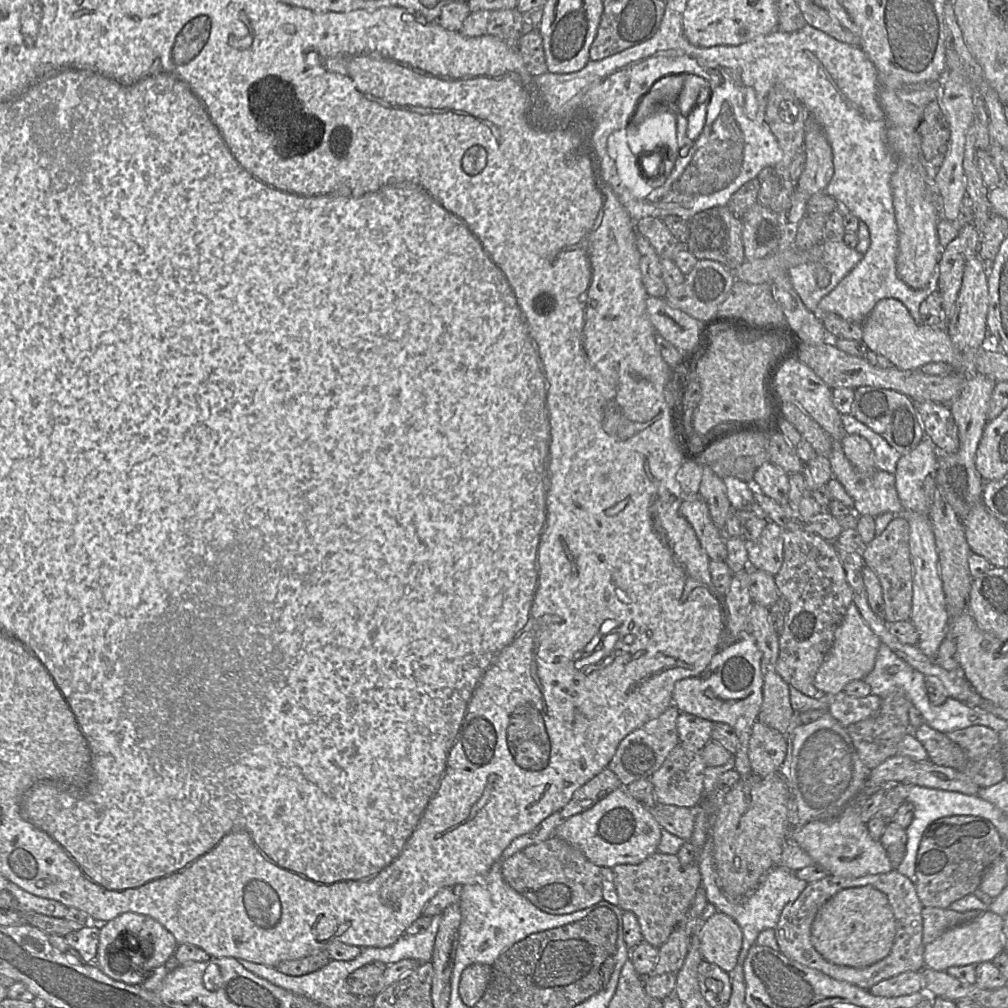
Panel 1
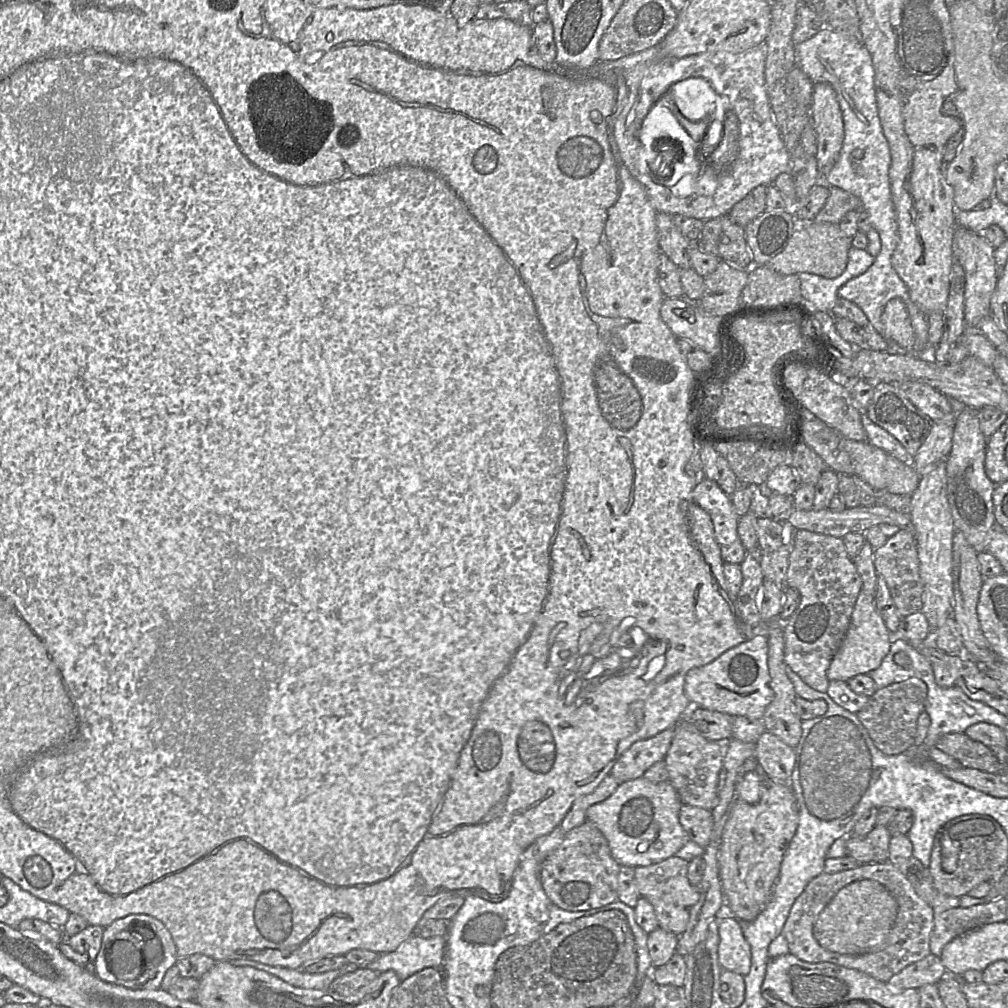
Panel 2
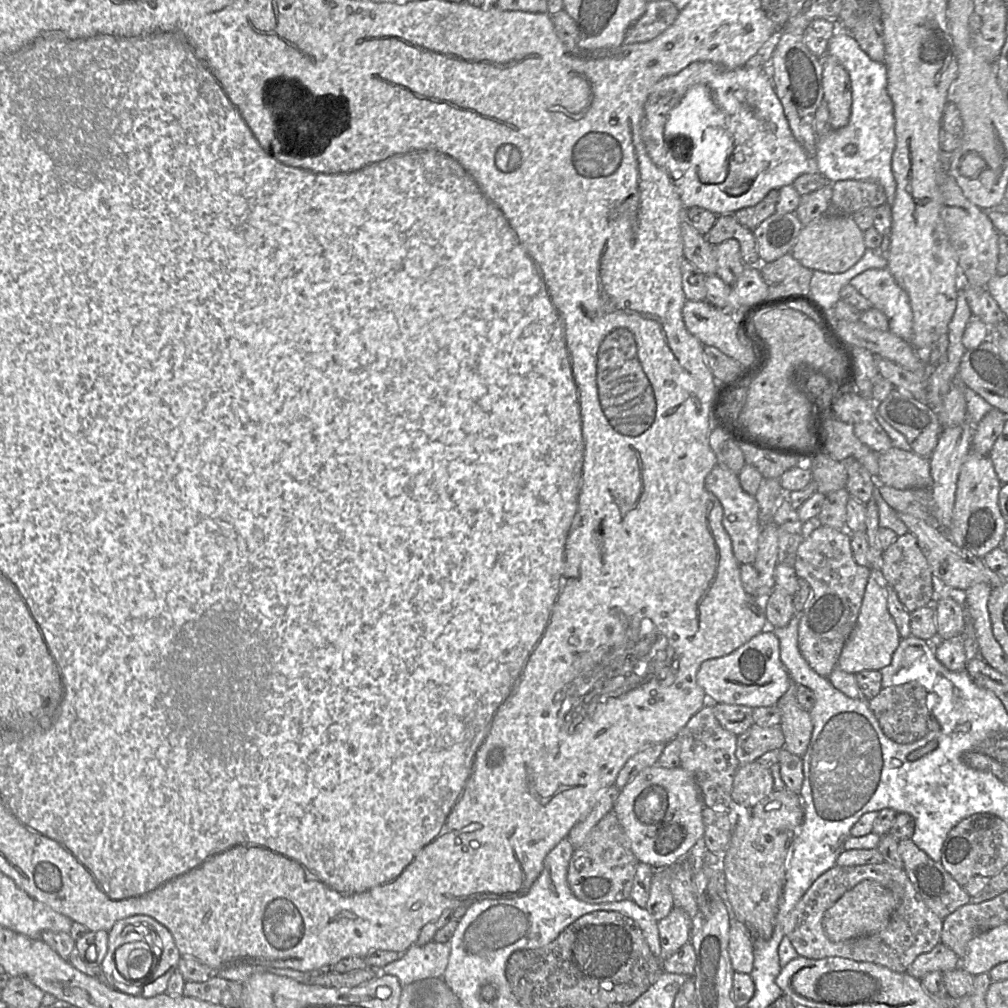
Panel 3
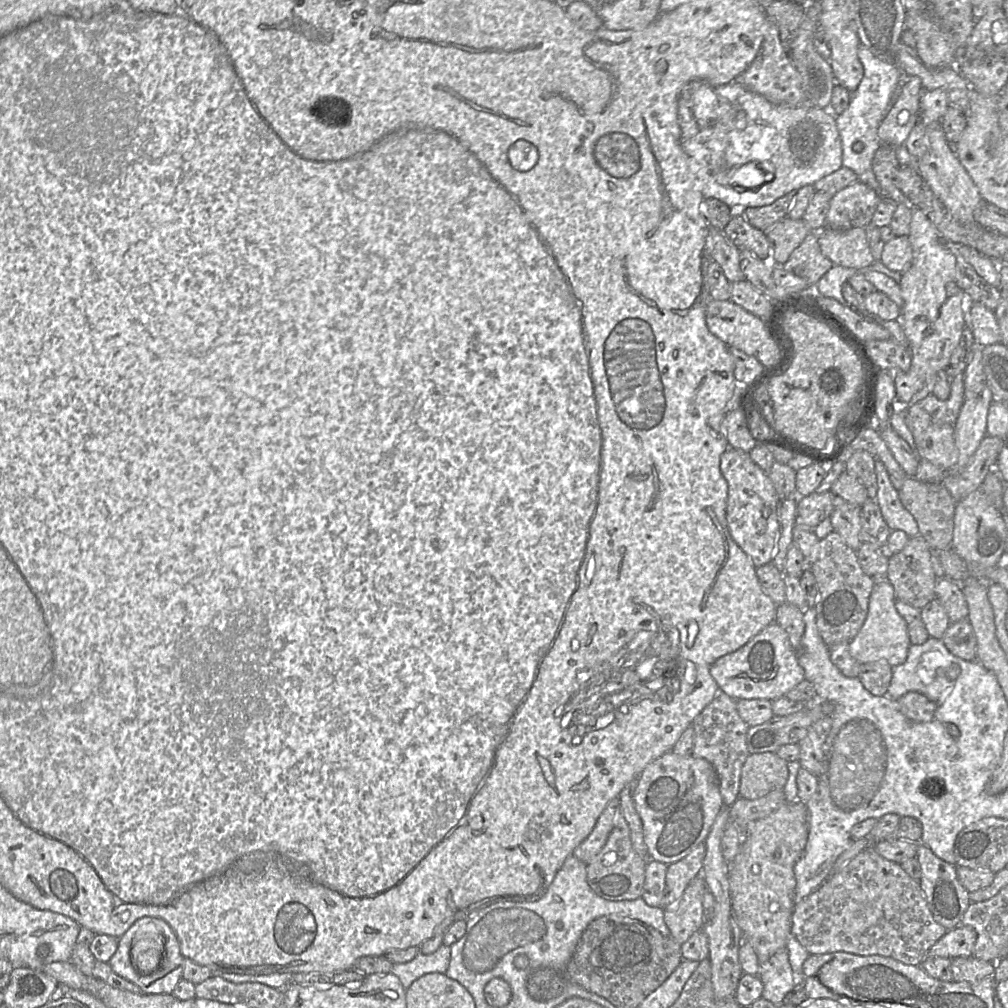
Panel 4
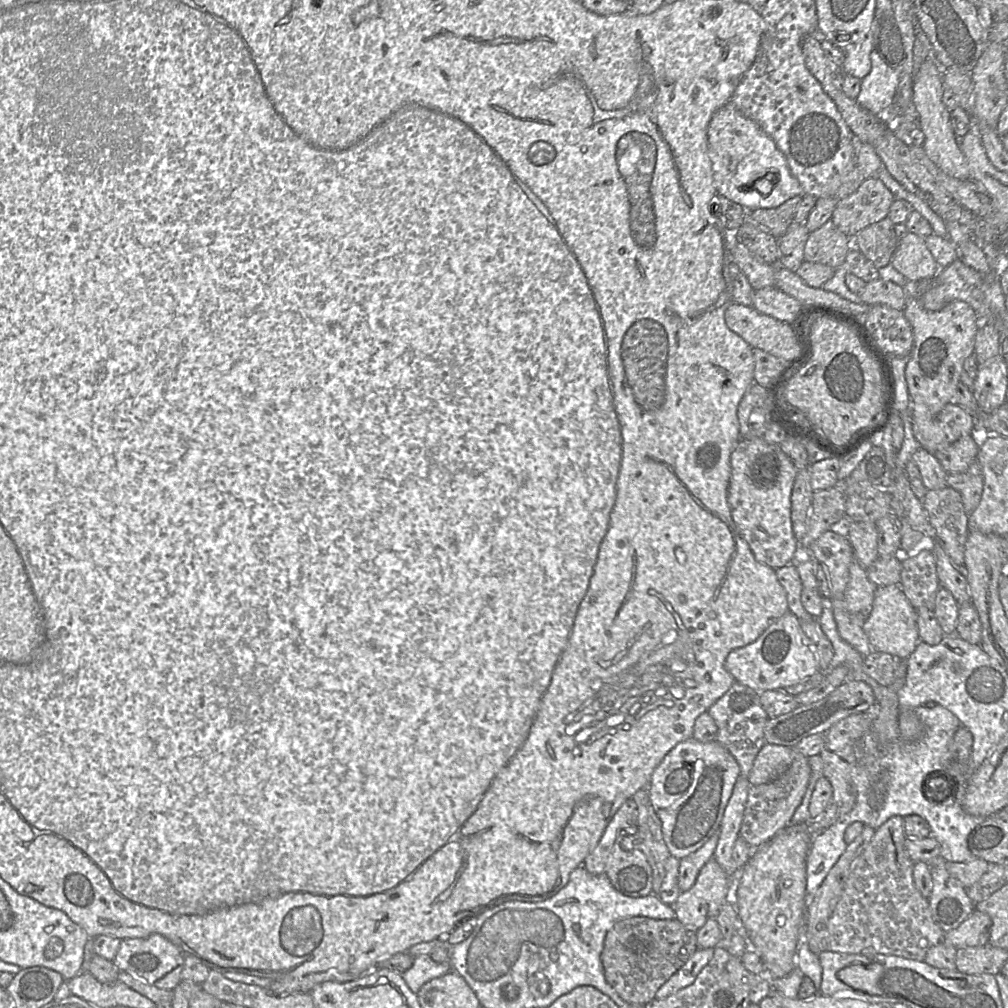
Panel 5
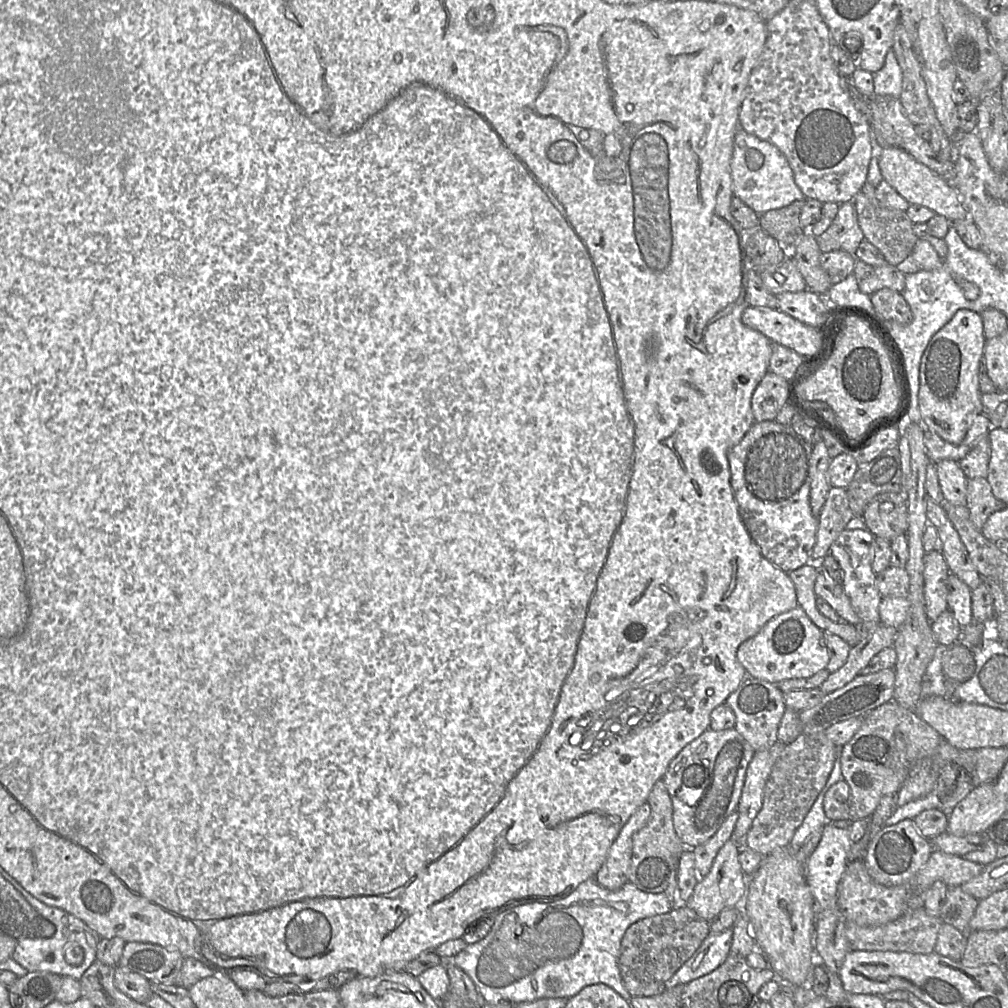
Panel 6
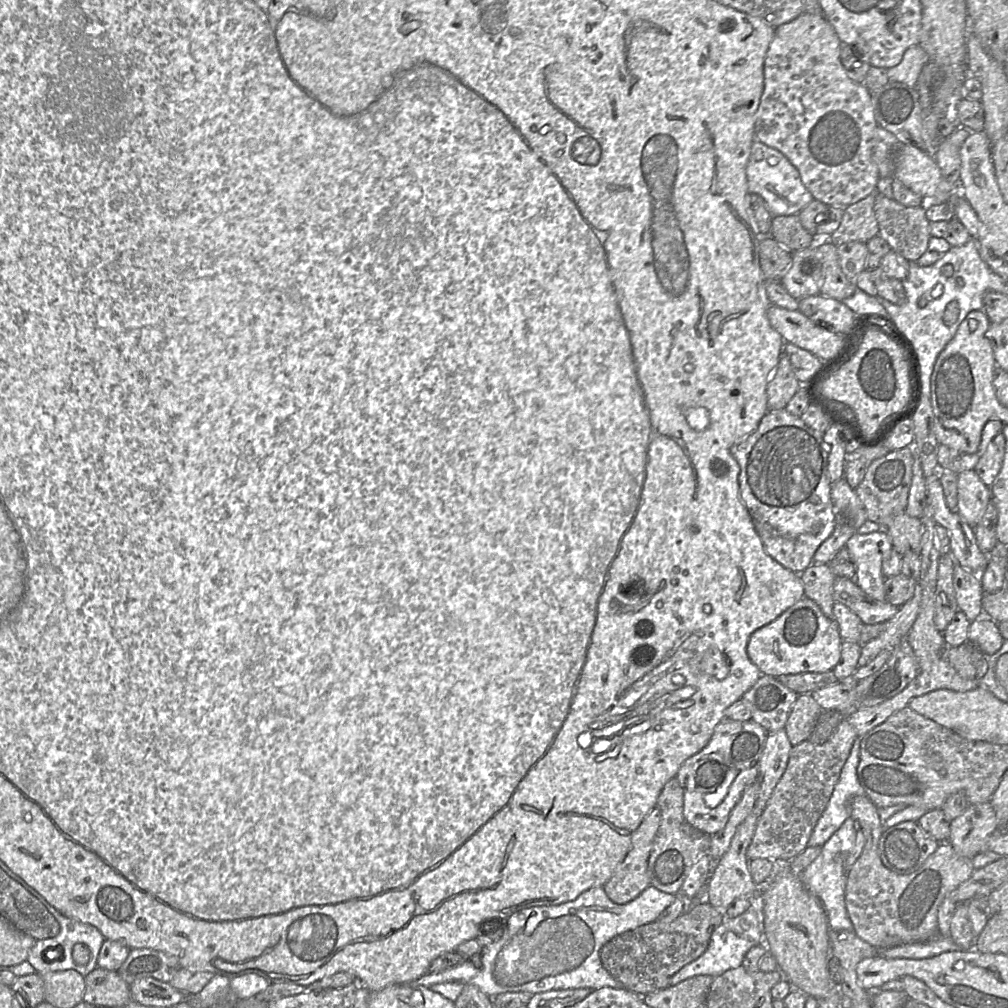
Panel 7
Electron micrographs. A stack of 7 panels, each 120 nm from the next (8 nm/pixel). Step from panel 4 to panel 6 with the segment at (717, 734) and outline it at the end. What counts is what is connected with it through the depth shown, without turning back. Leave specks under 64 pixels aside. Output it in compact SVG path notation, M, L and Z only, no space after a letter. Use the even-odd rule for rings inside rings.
M746 676L725 703L735 713L734 728L750 743L754 750L770 749L778 741L778 729L787 709L784 693L776 684Z

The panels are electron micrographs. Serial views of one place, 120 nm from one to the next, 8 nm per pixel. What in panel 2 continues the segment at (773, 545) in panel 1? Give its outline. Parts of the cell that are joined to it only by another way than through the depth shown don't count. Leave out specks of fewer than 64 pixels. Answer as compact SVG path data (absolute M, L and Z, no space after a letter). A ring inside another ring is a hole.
M783 522L783 542L784 544L775 551L763 552L761 558L761 568L765 579L769 579L786 587L786 574L788 570L789 556L793 549L794 528L788 522Z

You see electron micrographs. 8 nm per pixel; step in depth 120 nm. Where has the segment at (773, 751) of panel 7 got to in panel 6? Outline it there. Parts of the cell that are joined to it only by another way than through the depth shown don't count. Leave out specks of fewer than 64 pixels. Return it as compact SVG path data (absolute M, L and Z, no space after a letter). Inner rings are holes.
M765 749L755 752L748 765L737 807L739 817L730 838L739 845L742 844L753 820L762 808L764 788L775 762L776 759L772 757L770 749Z

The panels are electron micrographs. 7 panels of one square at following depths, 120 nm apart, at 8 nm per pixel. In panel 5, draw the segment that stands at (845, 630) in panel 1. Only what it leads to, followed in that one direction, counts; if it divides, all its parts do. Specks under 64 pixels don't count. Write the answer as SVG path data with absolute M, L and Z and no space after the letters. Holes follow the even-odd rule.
M899 585L876 587L871 613L863 624L872 651L891 654L898 661L907 660L921 642L916 625L916 611Z

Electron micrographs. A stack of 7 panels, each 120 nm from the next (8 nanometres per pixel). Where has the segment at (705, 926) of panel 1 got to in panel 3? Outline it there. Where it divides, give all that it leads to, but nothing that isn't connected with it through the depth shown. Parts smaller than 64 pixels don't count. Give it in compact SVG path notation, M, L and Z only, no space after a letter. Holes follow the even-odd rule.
M730 919L728 953L735 972L750 974L753 969L754 951L744 926Z

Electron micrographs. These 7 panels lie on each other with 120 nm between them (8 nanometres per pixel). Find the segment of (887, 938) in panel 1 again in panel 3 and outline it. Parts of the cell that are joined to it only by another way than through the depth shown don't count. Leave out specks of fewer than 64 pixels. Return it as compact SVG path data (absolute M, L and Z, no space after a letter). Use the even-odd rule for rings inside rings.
M863 880L847 891L823 917L823 929L829 940L840 942L873 935L883 930L898 907L898 897L873 880Z

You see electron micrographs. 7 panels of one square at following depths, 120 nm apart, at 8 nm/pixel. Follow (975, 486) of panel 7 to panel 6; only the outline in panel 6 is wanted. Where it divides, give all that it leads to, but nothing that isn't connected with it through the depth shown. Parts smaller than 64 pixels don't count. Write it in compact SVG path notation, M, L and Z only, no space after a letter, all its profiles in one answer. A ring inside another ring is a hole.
M941 460L934 464L945 502L966 506L968 478L965 476L958 462Z

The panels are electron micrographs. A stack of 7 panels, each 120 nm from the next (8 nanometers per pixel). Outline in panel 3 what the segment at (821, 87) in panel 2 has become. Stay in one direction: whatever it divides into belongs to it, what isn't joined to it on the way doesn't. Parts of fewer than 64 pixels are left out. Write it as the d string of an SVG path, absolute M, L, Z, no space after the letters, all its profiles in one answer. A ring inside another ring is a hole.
M833 57L823 58L823 101L829 109L830 129L847 125L851 113L852 92L850 78L845 68Z

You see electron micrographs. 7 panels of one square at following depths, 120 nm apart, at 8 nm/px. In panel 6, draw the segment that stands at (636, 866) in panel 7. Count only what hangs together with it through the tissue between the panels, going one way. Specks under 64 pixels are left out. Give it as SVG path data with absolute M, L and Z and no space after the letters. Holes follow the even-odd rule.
M646 802L632 814L622 827L611 845L604 863L595 875L596 881L602 887L615 891L628 882L633 836L648 823L650 815L651 808Z

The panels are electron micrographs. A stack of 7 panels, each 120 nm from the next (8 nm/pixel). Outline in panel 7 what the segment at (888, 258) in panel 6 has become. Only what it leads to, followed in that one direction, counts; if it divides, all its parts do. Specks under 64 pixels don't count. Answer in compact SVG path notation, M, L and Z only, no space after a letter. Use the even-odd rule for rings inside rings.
M876 192L874 212L879 226L878 235L888 243L892 251L900 254L909 262L916 262L929 250L930 222L926 217L925 207L906 207Z

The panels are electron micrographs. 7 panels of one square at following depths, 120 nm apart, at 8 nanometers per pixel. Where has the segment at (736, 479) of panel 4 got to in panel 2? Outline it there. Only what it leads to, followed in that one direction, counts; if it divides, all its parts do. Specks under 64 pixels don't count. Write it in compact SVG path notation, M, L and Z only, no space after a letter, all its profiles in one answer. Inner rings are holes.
M707 478L695 486L692 497L711 517L723 561L740 564L747 550L737 532L740 517L733 507L731 497L716 482Z

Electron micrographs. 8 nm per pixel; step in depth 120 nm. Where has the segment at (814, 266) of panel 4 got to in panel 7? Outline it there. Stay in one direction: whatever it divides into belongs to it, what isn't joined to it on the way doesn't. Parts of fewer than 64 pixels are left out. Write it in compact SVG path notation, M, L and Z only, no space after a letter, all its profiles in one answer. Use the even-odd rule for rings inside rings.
M876 193L844 208L839 227L828 237L836 246L847 242L867 243L878 235L879 226L874 212Z

